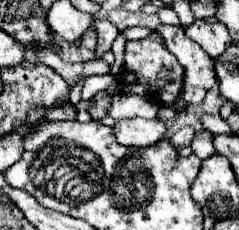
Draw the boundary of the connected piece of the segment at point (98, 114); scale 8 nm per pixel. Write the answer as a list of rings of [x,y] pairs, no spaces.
[[[98,93],[98,95],[94,97],[94,107],[90,109],[90,115],[92,115],[94,119],[102,119],[102,117],[108,115],[110,97],[112,97],[110,93]]]

